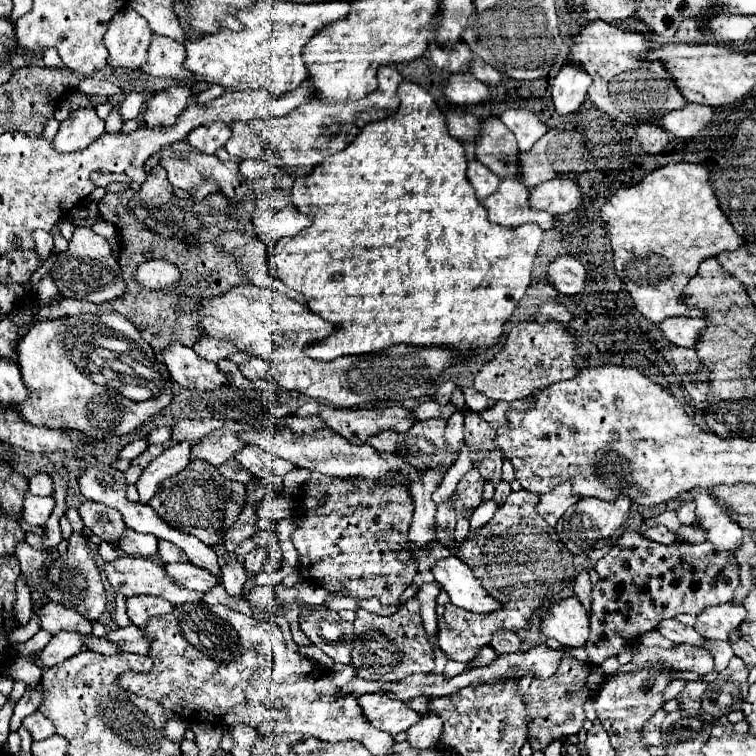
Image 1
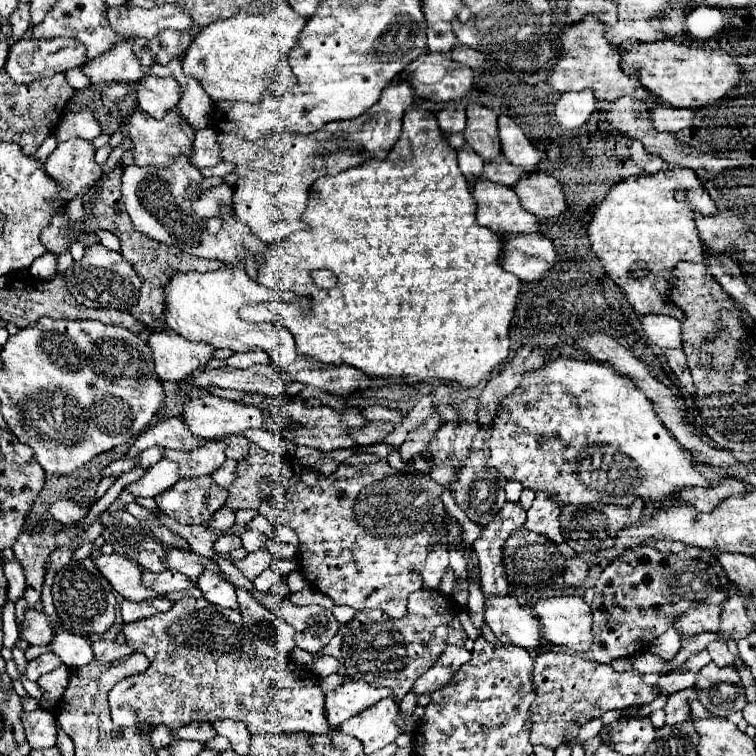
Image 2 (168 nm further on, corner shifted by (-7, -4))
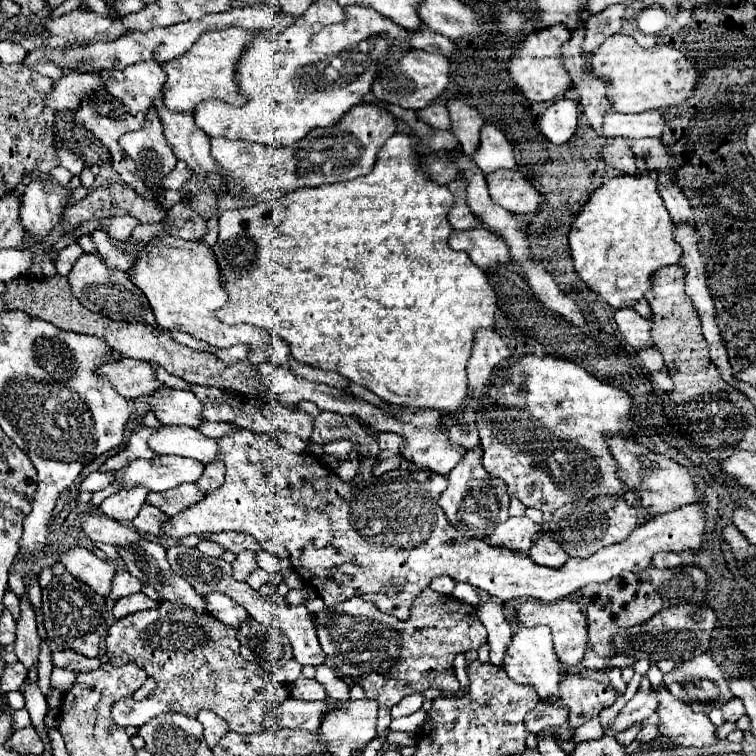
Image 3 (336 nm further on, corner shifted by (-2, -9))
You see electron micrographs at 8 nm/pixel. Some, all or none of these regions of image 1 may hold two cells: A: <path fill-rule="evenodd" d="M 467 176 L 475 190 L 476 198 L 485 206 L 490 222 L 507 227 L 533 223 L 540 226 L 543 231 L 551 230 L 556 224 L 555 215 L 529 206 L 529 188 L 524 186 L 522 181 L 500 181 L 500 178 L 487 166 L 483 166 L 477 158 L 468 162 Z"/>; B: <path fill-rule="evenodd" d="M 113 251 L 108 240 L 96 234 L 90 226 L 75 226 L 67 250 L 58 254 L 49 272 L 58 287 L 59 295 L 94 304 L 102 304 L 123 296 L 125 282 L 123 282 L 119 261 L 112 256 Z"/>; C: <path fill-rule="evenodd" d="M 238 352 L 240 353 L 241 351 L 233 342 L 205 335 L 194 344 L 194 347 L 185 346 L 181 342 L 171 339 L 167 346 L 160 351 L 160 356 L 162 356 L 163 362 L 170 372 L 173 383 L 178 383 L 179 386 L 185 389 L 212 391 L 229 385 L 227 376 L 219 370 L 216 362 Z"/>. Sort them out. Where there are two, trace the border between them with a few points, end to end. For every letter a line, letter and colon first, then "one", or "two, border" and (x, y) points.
A: two, border (501, 181), (493, 194), (480, 200)
B: one
C: two, border (193, 347), (201, 357), (215, 363)

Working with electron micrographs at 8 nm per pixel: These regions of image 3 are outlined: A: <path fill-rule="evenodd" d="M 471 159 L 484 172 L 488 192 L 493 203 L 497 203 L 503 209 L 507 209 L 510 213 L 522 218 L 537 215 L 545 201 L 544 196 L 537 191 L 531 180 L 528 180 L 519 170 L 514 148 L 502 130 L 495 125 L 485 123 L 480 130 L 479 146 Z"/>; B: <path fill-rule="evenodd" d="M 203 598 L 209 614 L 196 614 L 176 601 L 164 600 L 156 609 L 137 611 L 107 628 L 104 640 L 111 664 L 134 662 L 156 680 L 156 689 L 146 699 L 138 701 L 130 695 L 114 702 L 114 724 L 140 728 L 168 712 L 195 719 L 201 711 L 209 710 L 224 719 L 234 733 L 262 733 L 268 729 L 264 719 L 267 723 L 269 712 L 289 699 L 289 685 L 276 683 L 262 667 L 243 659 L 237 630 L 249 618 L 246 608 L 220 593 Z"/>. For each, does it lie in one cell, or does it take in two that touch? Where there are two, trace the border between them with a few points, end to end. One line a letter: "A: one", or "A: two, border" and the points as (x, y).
A: two, border (518, 170), (498, 169), (486, 176)
B: two, border (209, 614), (212, 614), (236, 630)

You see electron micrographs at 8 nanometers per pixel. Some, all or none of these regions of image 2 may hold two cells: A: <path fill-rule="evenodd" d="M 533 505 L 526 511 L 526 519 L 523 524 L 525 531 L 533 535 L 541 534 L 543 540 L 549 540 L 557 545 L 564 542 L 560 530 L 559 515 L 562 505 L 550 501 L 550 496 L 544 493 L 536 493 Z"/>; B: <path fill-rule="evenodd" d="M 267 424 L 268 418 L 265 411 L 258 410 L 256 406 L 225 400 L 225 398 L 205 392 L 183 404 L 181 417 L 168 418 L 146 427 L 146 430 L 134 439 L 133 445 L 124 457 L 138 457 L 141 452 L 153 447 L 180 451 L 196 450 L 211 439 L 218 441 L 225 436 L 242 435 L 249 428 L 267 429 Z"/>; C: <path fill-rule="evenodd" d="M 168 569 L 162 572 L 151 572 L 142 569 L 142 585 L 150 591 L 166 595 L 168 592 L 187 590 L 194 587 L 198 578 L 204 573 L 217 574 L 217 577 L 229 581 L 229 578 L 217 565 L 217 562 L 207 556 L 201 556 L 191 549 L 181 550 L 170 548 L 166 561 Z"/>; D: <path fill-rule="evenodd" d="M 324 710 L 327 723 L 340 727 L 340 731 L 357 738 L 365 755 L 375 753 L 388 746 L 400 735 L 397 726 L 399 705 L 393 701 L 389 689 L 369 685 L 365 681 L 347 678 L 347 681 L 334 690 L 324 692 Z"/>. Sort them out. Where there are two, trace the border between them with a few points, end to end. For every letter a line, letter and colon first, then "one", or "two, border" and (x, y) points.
A: one
B: two, border (181, 417), (181, 420), (191, 432), (207, 440)
C: two, border (168, 569), (181, 573), (194, 584)
D: two, border (391, 697), (387, 696), (379, 699), (359, 713), (345, 719), (340, 726)

